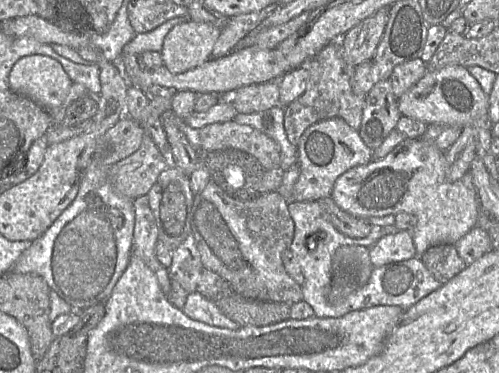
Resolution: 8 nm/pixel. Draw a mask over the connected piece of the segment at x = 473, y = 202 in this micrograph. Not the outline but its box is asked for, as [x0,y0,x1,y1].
[331,138,479,256]

